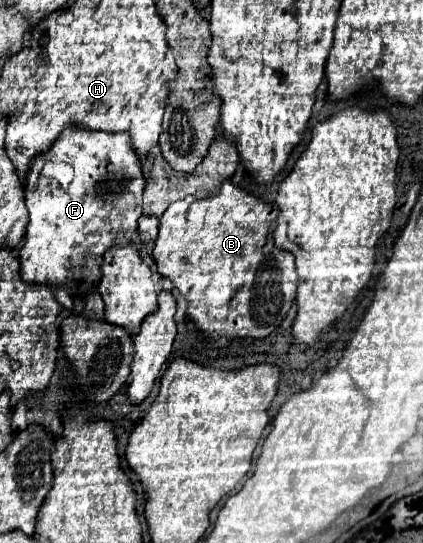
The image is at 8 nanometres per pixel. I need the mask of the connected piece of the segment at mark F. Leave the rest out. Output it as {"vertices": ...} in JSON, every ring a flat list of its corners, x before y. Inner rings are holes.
{"vertices":[[66,127,60,139,34,159,26,177,24,199,30,221,18,251,22,281,68,287,72,299,96,291,106,249,128,245,138,229,142,191,140,159,132,151,128,135]]}

